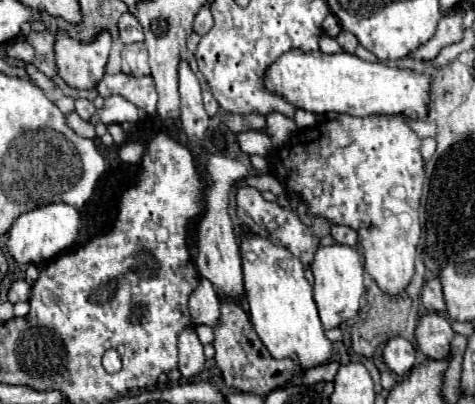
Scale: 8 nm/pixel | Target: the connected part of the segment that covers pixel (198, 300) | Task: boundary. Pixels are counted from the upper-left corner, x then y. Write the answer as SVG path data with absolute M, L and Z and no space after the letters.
M201 279L199 287L191 293L191 299L189 299L189 311L191 311L193 323L217 327L219 317L221 317L219 307L221 307L219 295L215 293L213 285L207 279Z

